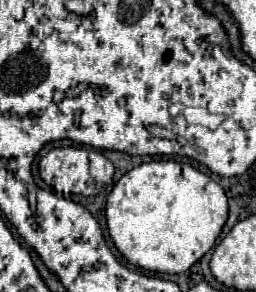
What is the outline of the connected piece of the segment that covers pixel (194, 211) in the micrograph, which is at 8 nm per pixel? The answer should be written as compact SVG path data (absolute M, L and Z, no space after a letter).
M176 160L146 162L126 172L106 198L108 232L118 252L136 268L180 274L214 244L228 218L228 198L220 184Z

